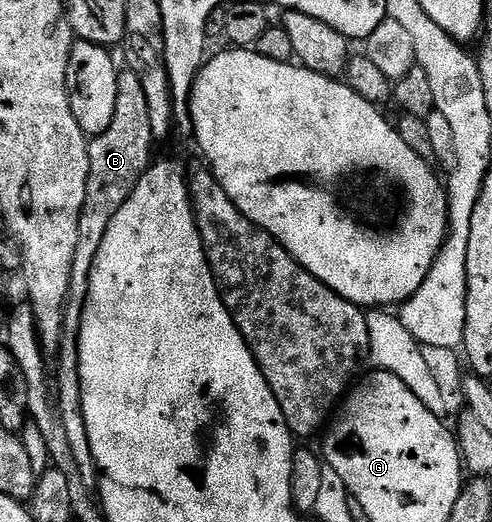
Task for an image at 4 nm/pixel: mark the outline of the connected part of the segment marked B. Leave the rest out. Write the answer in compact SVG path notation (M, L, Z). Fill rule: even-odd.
M123 68L116 79L116 111L112 111L112 123L108 123L108 131L93 138L88 145L90 151L88 187L84 195L84 207L80 211L80 235L76 239L76 256L72 259L72 279L68 287L66 306L62 312L64 315L62 338L56 354L56 360L58 360L57 412L60 422L64 425L73 458L76 459L80 479L84 479L84 487L92 491L98 488L99 475L98 465L94 462L92 455L92 443L88 443L88 427L84 423L82 392L80 391L78 332L82 322L82 308L86 302L92 263L96 263L96 251L100 251L104 231L108 231L108 223L112 223L116 211L124 207L128 195L132 195L136 183L150 168L152 164L150 152L153 151L154 144L156 144L156 138L148 116L148 98L144 95L144 87L130 68Z

